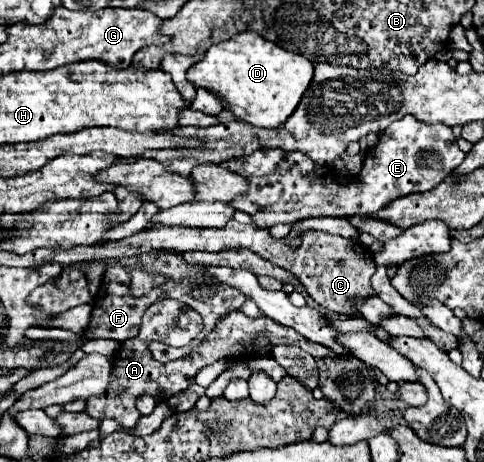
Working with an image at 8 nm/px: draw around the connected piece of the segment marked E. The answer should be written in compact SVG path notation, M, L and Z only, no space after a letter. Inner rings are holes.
M411 115L389 125L379 143L367 151L363 169L341 185L338 176L328 166L313 163L307 155L293 151L283 153L277 149L259 149L251 155L233 157L223 167L249 177L251 187L245 197L233 199L233 207L253 215L259 227L273 227L275 223L295 223L307 217L341 217L341 215L371 215L387 207L401 195L429 191L437 187L449 173L453 173L465 153L459 149L451 127L441 123L421 123Z

